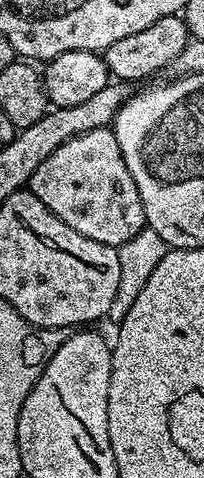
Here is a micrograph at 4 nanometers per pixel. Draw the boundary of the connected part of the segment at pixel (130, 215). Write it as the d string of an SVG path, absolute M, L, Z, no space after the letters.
M112 129L83 132L55 148L29 177L28 189L39 196L63 224L75 228L75 232L83 232L83 236L91 236L91 240L99 240L99 244L122 246L131 236L139 236L139 232L146 229L139 188L131 172L127 172L119 140Z

